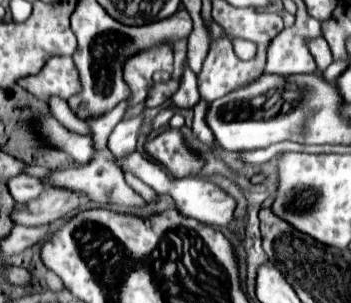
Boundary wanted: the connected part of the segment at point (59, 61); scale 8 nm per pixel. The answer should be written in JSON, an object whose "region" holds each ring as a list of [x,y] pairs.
{"region":[[[55,56],[49,60],[49,72],[37,76],[25,76],[17,80],[23,90],[33,94],[41,102],[49,102],[53,96],[69,100],[81,92],[79,72],[69,56]]]}

